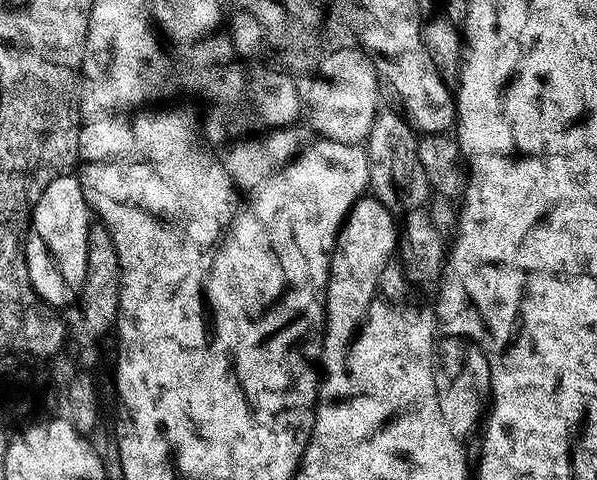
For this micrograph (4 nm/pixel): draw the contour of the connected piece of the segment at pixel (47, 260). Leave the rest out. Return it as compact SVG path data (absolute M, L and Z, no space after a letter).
M79 175L54 178L54 182L42 190L38 206L34 206L32 223L28 225L28 238L24 242L30 282L40 299L53 309L64 310L60 308L67 304L75 305L80 299L86 278L89 227L90 209L82 194Z

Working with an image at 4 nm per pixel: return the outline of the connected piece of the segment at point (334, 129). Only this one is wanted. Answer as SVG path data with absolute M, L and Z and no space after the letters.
M359 47L338 50L338 54L330 54L326 62L315 73L316 81L312 84L312 89L306 92L306 116L309 116L312 131L320 133L321 136L330 138L334 142L343 144L363 145L370 134L370 126L374 126L374 118L378 111L376 103L382 100L380 84L376 80L376 68L372 65L367 51Z

